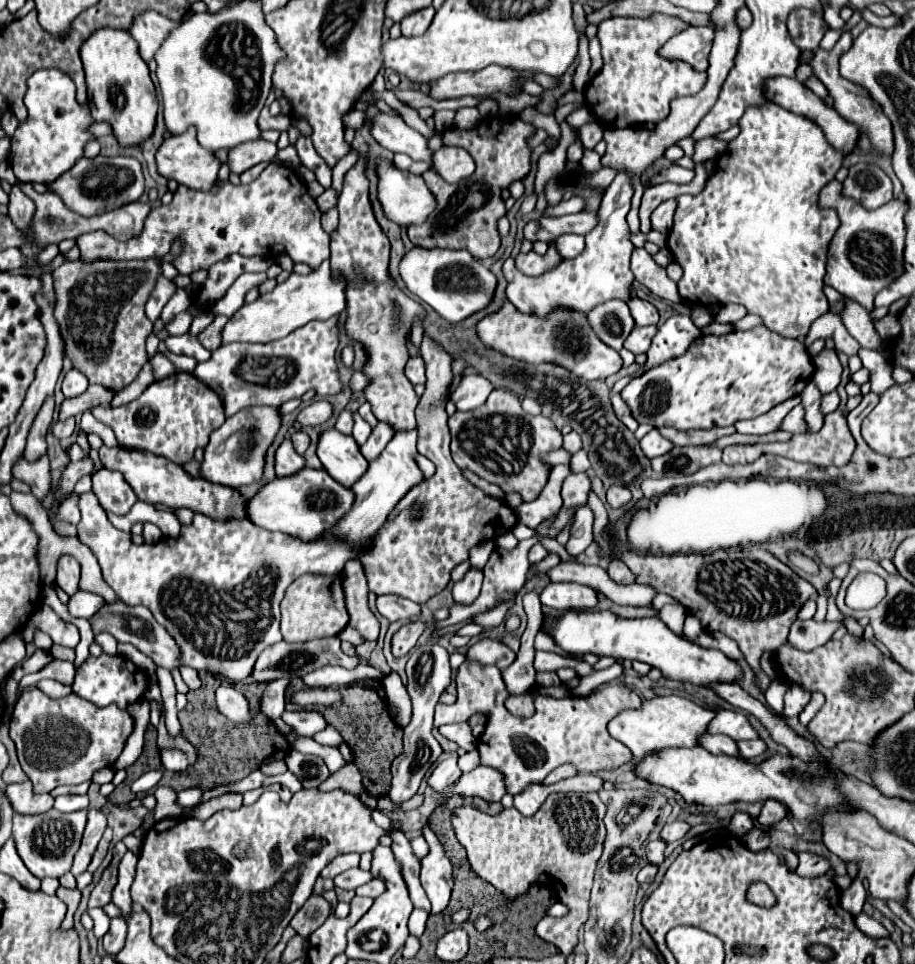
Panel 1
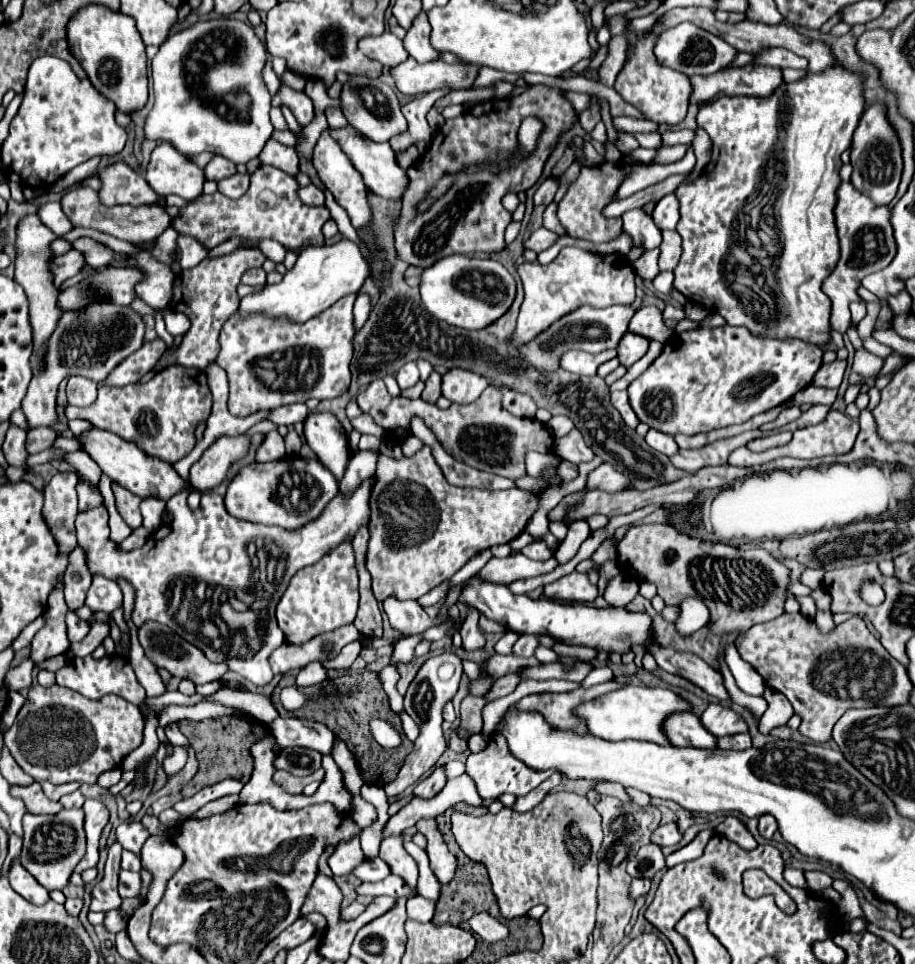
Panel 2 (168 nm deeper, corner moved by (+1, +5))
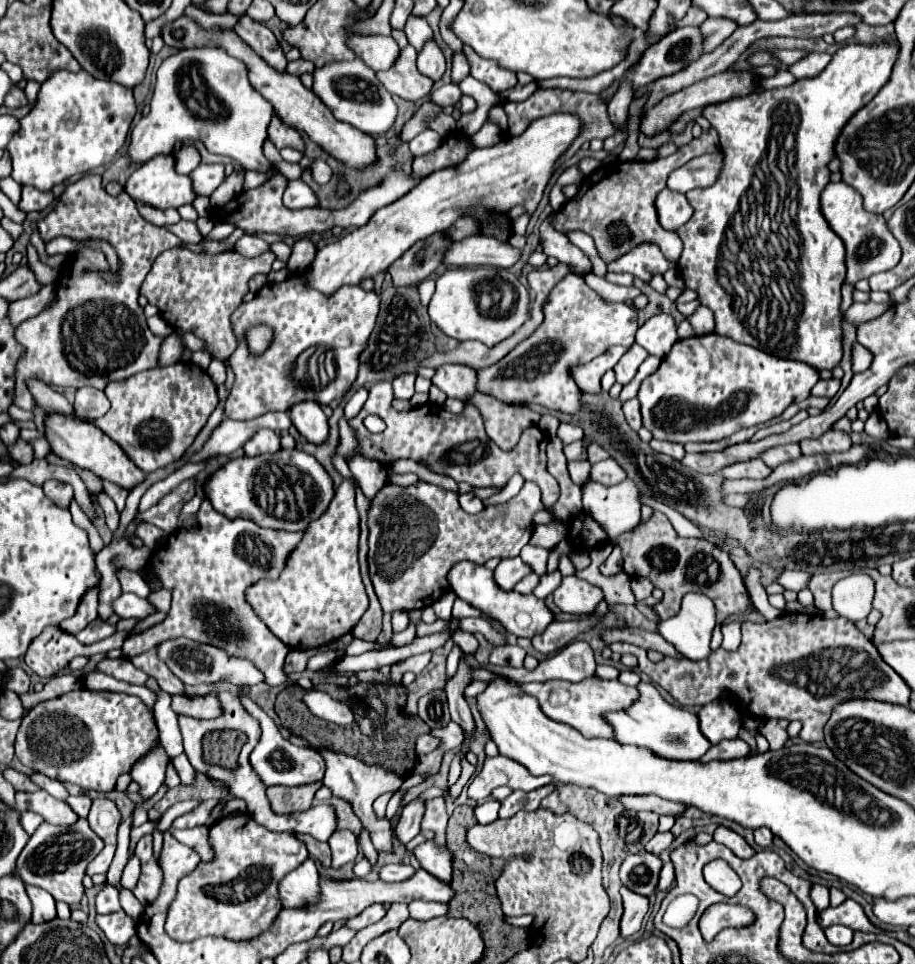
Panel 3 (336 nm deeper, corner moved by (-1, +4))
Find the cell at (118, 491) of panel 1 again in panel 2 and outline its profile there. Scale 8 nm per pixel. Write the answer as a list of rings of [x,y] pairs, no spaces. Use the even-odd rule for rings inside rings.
[[[113,484],[113,494],[115,494],[115,500],[117,500],[117,510],[119,514],[123,516],[123,520],[133,528],[137,530],[143,522],[141,518],[141,512],[139,512],[139,504],[141,504],[141,498],[131,494],[129,490]]]

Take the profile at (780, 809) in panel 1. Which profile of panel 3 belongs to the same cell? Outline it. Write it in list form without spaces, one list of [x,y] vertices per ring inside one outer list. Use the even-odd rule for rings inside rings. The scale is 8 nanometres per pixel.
[[[759,827],[759,829],[755,829],[753,833],[755,833],[755,843],[757,843],[757,845],[761,845],[761,847],[771,847],[771,843],[773,843],[773,833],[771,833],[771,829]]]

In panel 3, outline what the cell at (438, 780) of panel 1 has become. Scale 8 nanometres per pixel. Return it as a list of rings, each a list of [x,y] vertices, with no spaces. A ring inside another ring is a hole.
[[[415,797],[413,801],[409,801],[409,803],[403,807],[399,825],[397,825],[397,829],[395,829],[395,835],[397,835],[403,843],[409,843],[409,841],[419,833],[419,823],[421,823],[421,819],[423,819],[423,807],[425,807],[425,801],[423,801],[421,797]]]

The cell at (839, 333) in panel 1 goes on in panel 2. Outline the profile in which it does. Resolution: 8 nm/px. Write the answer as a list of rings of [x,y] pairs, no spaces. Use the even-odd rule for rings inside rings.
[[[843,182],[837,188],[837,204],[835,204],[835,226],[841,242],[841,260],[833,274],[823,282],[823,292],[831,300],[831,326],[833,330],[839,330],[841,334],[849,328],[849,302],[861,300],[857,296],[857,288],[861,286],[861,280],[877,270],[883,270],[889,266],[889,262],[895,258],[895,238],[893,228],[889,222],[889,208],[873,204],[867,196],[863,196],[851,182]]]

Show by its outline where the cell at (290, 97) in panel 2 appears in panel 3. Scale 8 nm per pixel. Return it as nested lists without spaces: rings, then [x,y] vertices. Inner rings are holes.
[[[247,15],[239,17],[239,23],[235,25],[235,33],[253,47],[253,51],[257,55],[261,55],[261,59],[265,59],[265,63],[269,67],[273,67],[275,71],[283,73],[287,69],[287,59],[281,51],[281,45],[277,41],[277,37],[261,23],[249,19]]]

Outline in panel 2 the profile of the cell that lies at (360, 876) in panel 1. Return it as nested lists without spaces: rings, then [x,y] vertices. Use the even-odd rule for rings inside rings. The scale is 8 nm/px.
[[[371,858],[371,860],[363,860],[353,870],[353,874],[361,882],[379,882],[379,880],[385,880],[391,874],[391,868],[381,858]]]

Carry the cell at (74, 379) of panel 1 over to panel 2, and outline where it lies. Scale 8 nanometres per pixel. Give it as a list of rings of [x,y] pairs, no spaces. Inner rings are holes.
[[[73,376],[67,384],[67,398],[73,406],[91,406],[97,398],[97,384],[89,378]]]

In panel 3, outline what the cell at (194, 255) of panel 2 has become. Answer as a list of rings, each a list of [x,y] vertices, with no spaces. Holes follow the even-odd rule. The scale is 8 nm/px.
[[[235,229],[235,231],[233,231],[229,237],[225,237],[225,239],[203,239],[199,245],[203,247],[203,253],[207,253],[207,255],[219,255],[219,253],[223,253],[223,251],[233,249],[235,241],[237,241],[241,235],[243,235],[243,231],[241,231],[241,229]]]

